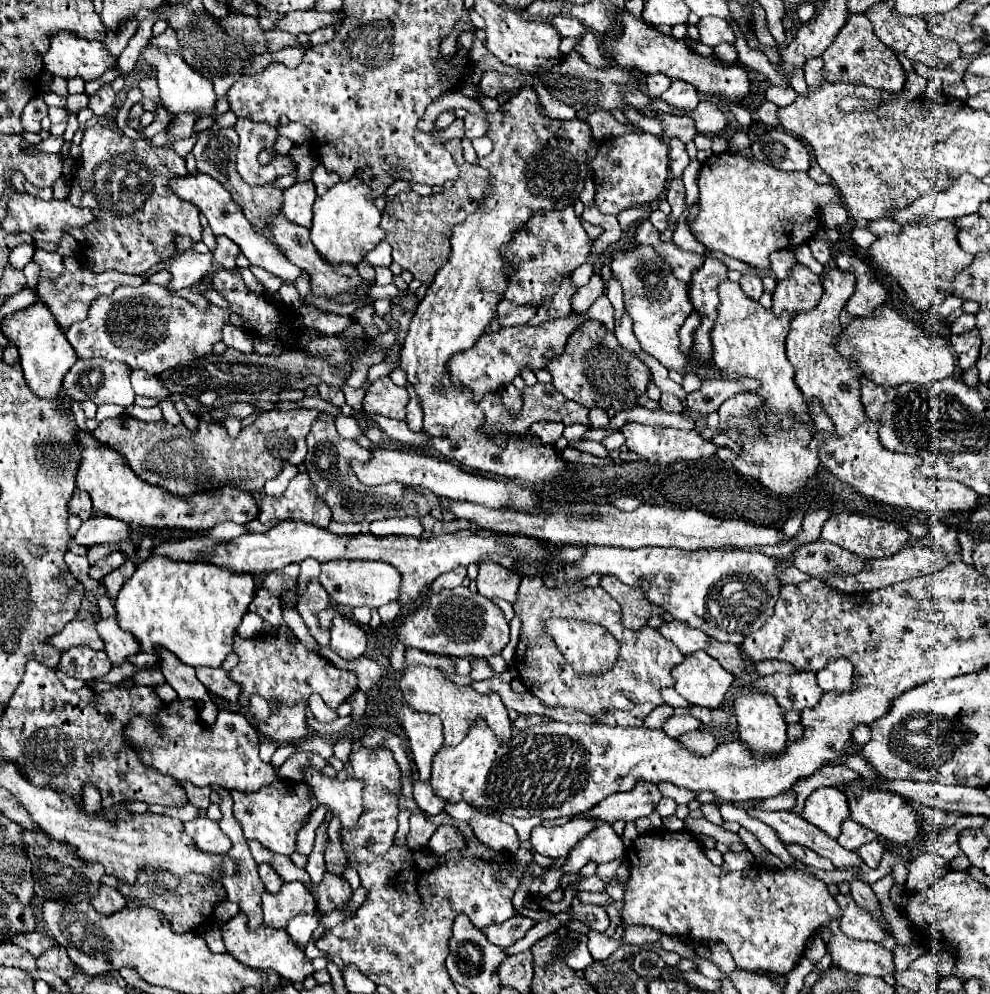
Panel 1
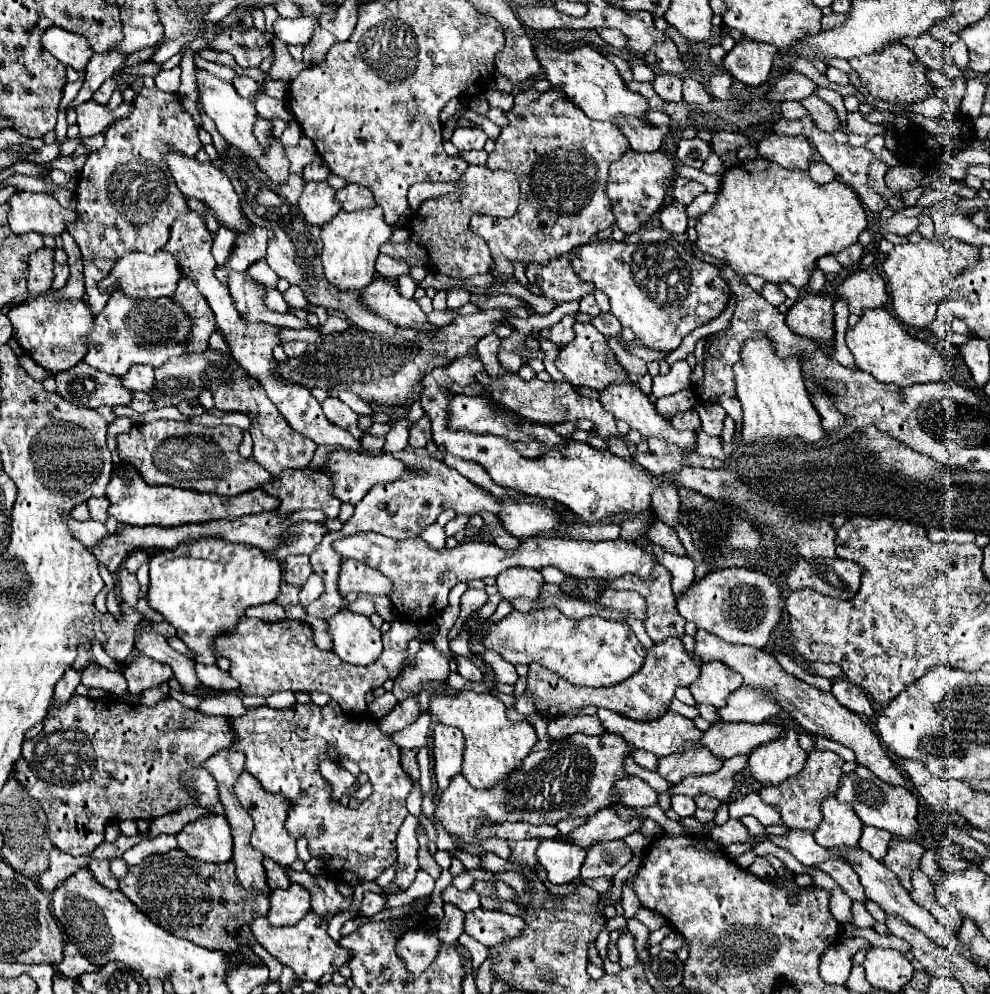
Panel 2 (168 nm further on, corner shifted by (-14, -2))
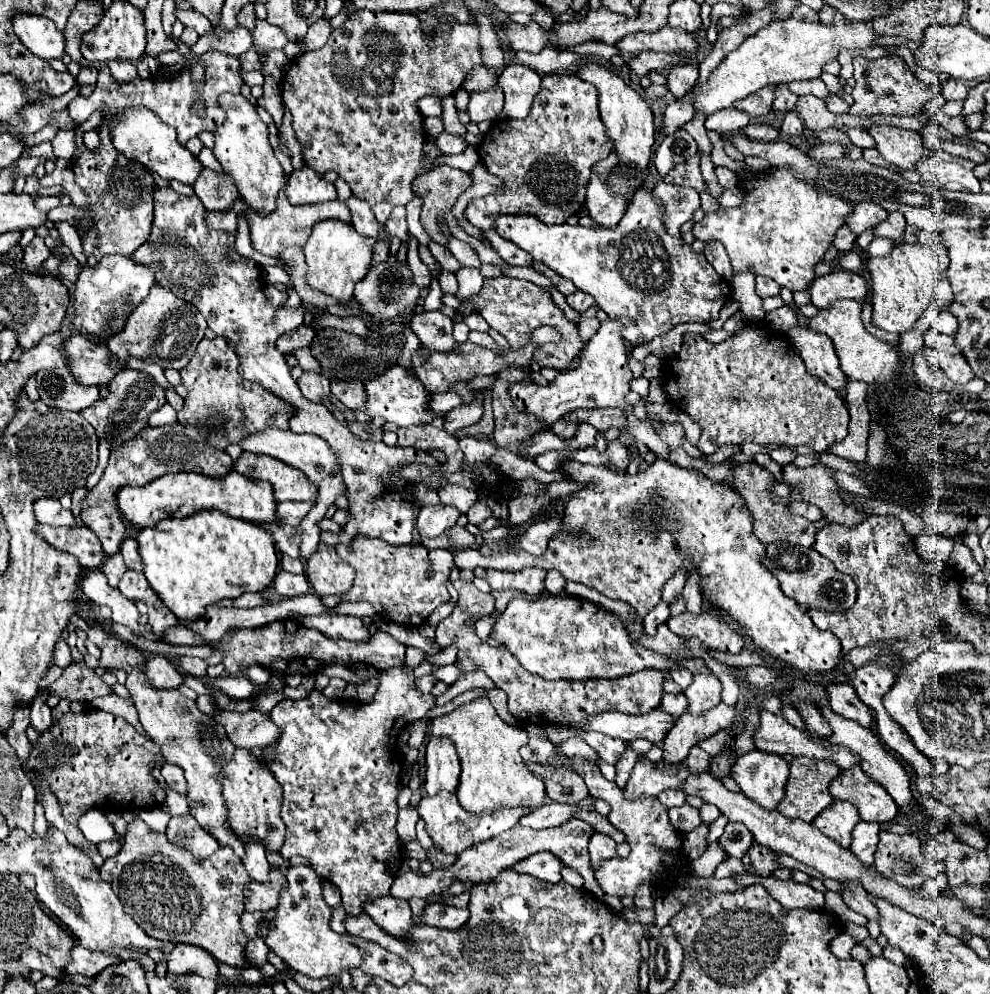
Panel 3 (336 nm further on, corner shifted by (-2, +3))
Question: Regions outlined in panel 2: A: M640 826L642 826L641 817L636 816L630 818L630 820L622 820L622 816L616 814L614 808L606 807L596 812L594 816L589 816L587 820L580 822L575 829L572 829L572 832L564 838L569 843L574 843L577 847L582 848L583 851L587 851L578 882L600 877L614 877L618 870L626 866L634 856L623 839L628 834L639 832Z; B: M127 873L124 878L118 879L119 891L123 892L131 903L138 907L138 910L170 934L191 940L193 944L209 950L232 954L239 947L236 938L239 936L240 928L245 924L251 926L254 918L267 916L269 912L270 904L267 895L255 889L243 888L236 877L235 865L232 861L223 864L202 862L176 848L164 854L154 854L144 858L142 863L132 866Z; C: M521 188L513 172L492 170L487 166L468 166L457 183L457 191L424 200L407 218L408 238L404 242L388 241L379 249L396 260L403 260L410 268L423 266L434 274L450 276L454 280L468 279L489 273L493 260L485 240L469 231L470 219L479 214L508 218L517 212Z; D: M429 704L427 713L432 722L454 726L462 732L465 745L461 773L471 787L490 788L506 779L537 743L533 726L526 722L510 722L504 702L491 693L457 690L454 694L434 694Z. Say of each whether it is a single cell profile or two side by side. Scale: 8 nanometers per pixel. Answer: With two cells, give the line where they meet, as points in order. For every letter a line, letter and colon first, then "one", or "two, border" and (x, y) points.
A: two, border (622, 839), (601, 840), (596, 842), (588, 851)
B: one
C: one
D: one

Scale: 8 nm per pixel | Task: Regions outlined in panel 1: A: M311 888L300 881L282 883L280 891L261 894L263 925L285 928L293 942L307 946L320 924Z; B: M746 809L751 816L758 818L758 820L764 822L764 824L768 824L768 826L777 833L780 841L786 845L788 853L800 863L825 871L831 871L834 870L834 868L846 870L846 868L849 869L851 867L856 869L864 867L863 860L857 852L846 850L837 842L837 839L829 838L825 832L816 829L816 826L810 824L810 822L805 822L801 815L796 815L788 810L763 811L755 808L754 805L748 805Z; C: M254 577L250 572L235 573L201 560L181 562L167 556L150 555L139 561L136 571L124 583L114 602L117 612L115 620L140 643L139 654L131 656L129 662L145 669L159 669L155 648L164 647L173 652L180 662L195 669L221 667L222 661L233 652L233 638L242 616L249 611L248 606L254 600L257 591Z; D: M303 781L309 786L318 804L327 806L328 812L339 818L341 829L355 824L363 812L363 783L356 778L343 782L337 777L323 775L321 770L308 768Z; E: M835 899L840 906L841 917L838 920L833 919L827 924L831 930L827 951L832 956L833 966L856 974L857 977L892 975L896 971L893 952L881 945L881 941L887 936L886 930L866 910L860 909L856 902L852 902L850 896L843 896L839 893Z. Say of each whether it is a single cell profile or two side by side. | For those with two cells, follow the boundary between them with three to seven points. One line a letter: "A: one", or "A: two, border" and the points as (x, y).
A: two, border (315, 913), (300, 913), (296, 915), (285, 926), (286, 928)
B: two, border (786, 845), (799, 844), (811, 849), (815, 853), (826, 857), (835, 867)
C: one
D: one
E: two, border (838, 920), (839, 930), (844, 936), (880, 943)

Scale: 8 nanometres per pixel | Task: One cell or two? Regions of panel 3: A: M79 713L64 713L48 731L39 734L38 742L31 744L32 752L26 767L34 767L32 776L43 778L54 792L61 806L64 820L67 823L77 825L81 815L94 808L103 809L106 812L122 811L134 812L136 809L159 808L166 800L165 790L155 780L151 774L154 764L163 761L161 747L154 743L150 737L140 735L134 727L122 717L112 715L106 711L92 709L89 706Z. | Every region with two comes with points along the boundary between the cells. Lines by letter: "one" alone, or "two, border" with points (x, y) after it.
A: one

